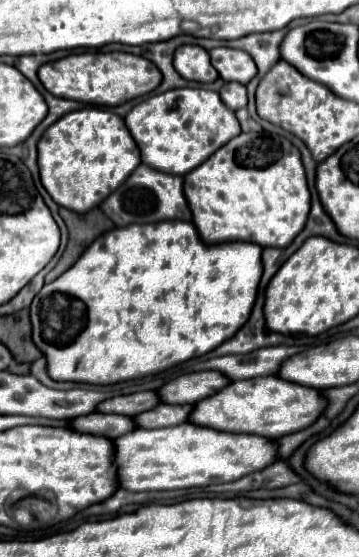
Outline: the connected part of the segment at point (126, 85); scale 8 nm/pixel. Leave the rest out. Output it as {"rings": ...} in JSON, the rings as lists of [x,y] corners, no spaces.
{"rings":[[[126,52],[68,54],[60,60],[42,64],[38,76],[50,94],[94,106],[120,106],[132,98],[150,94],[162,80],[160,70],[150,60]]]}

